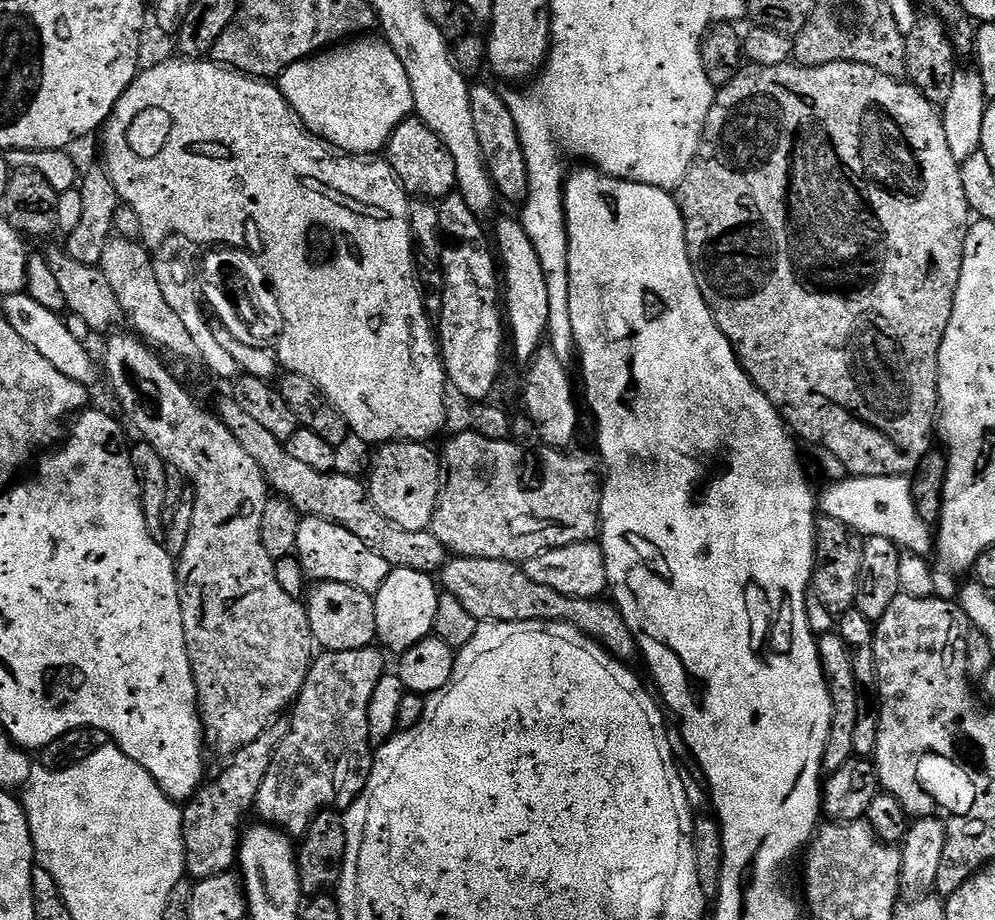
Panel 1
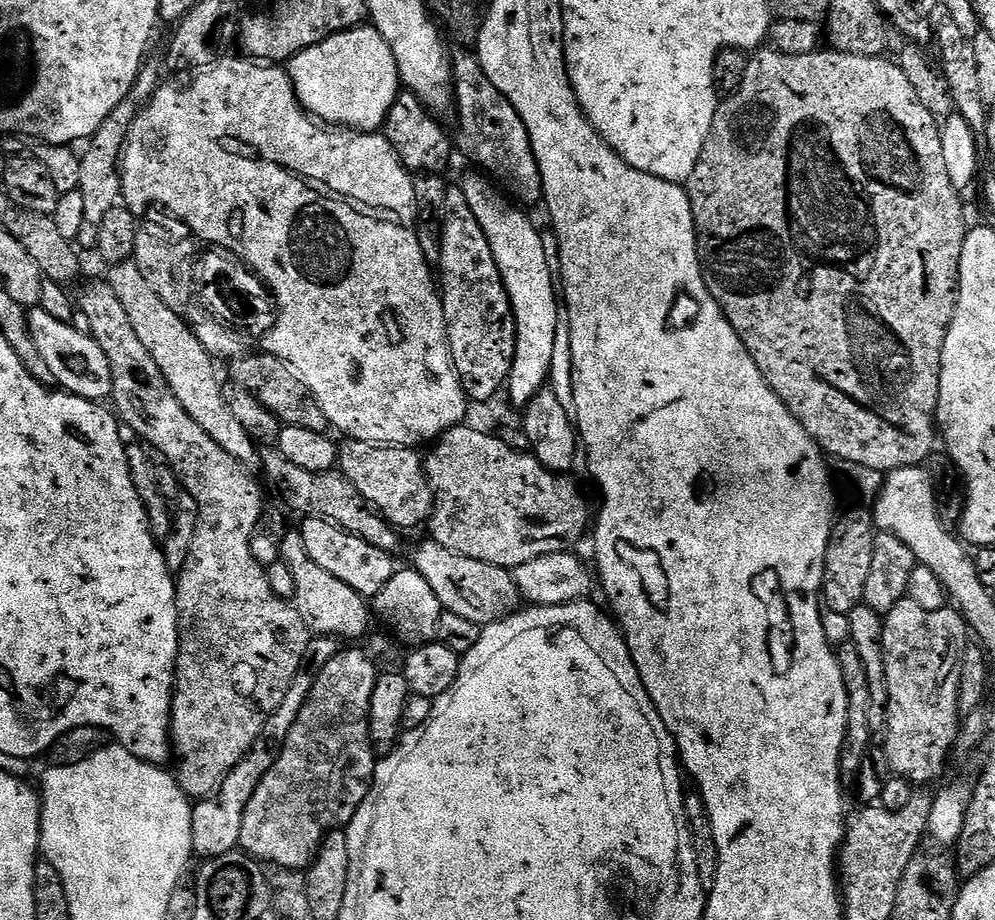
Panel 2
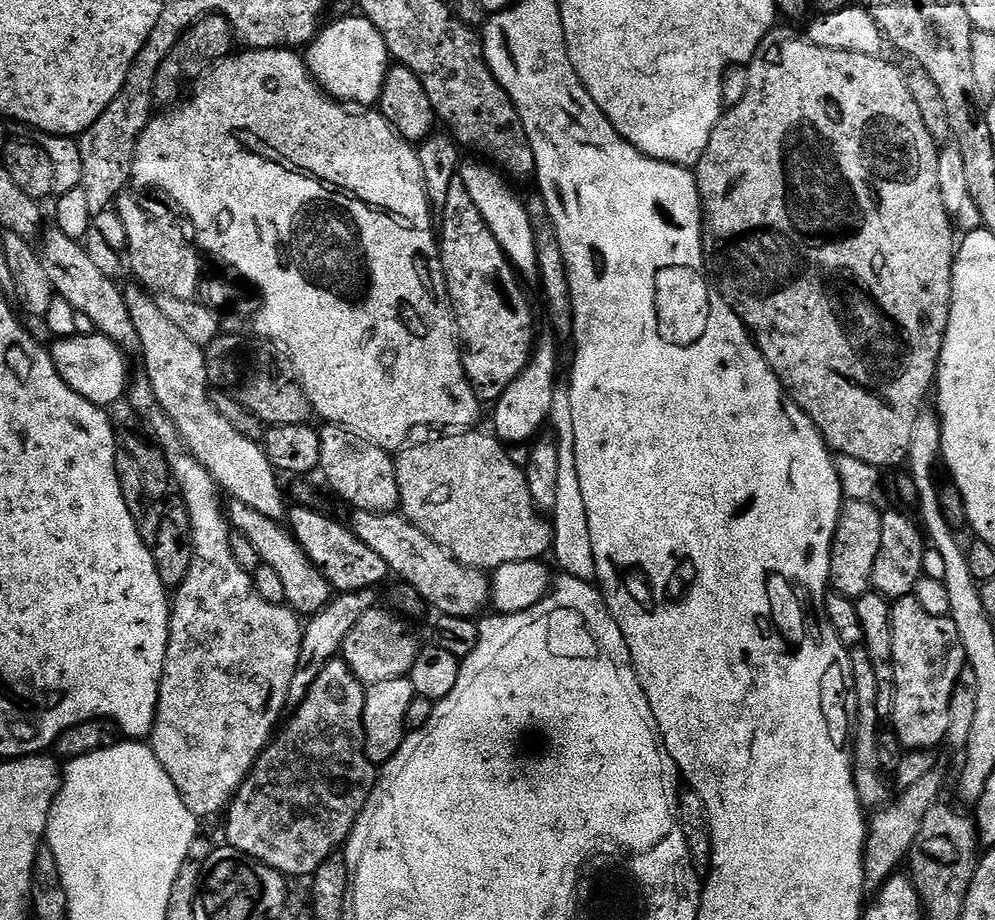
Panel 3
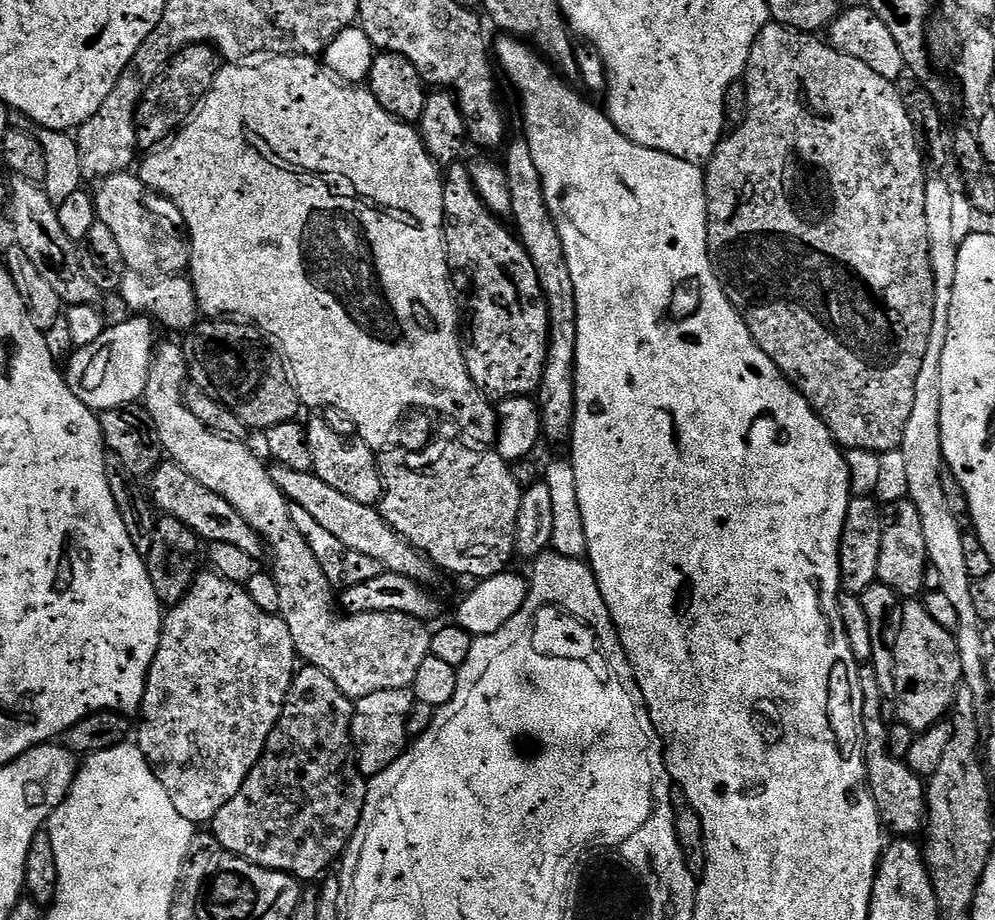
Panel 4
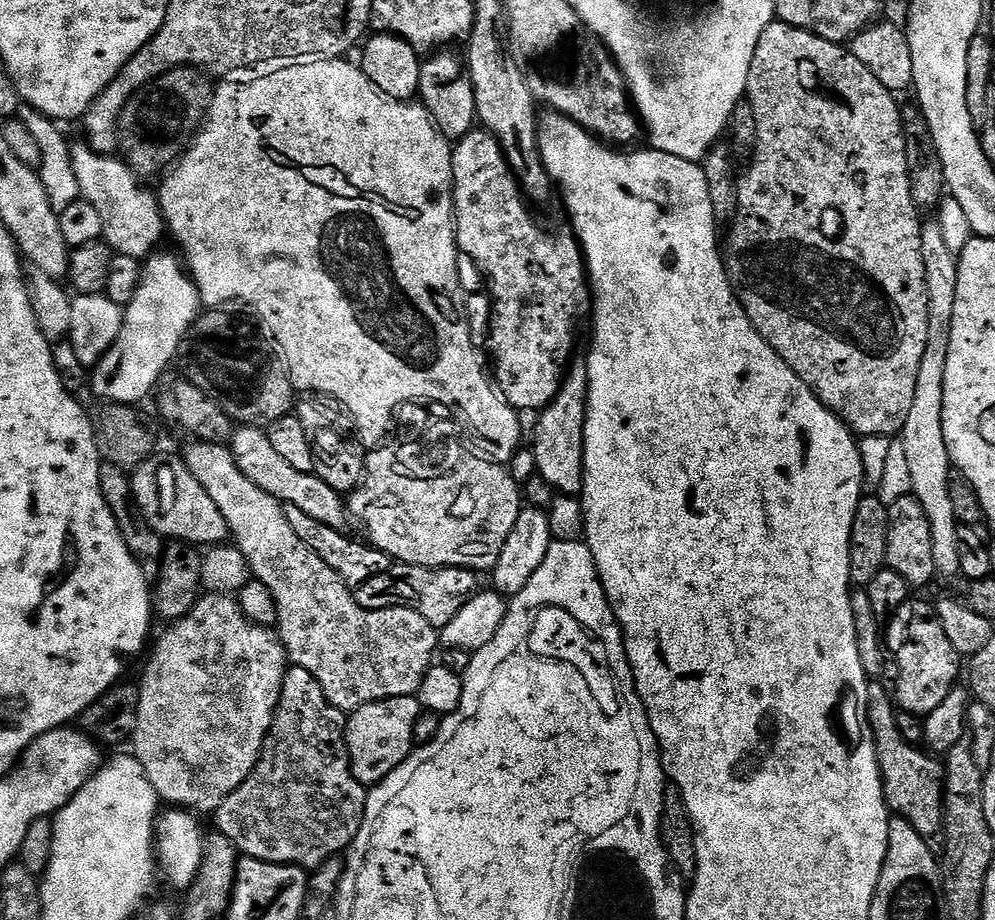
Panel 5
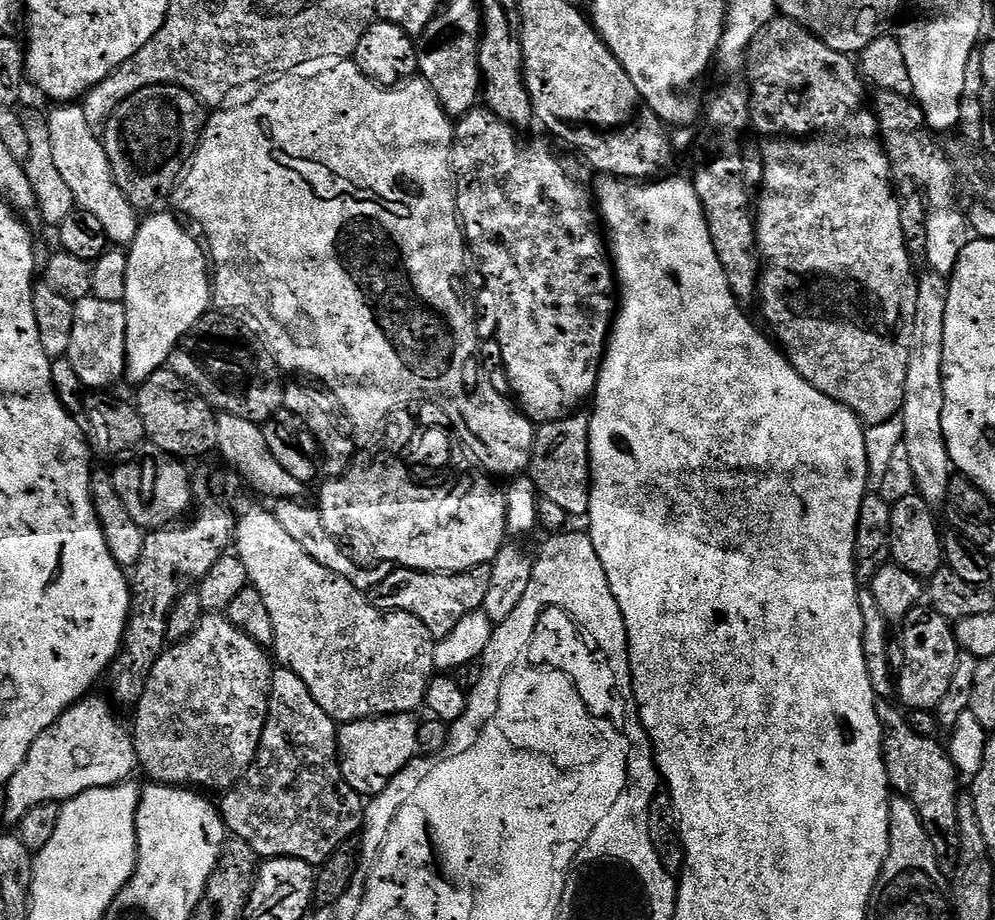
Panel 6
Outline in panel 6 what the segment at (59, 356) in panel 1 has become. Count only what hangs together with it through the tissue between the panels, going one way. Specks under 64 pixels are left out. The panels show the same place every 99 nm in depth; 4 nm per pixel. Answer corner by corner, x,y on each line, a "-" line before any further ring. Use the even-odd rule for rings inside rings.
157,211
143,221
134,242
127,249
128,265
124,279
123,306
126,314
125,362
126,380
139,386
157,370
165,367
172,359
172,351
180,341
196,327
199,320
209,315
212,304
212,281
210,279
210,260
206,248
199,239
195,240
171,211

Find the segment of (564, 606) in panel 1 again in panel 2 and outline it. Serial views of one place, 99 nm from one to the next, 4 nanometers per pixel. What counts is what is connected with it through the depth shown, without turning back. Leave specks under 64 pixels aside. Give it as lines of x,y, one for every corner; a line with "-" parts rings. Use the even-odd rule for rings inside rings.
425,538
413,554
414,571
422,574
434,590
441,609
453,612
461,618
470,618
470,622
481,626
493,624
495,620
505,620
521,607
522,597
516,577
502,566
490,562
478,562
478,558
466,558
457,552
451,552
431,538

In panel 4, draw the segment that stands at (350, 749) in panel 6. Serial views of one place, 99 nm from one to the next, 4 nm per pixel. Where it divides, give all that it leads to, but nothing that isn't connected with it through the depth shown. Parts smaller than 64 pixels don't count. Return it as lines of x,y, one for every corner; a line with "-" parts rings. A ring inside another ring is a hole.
411,688
378,690
378,694
366,694
366,698
355,701
352,710
352,747
356,749
356,762
366,778
376,776
386,766
398,759
410,744
406,730
406,718
416,705

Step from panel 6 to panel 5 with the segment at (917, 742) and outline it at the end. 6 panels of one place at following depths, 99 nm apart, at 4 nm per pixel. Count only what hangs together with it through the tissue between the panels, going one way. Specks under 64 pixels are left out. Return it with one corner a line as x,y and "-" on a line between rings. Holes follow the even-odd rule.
880,682
868,686
868,721
876,743
876,761
884,779
884,800
899,819
910,822
927,844
935,845
944,835
944,766
933,753
907,744
898,730
897,705

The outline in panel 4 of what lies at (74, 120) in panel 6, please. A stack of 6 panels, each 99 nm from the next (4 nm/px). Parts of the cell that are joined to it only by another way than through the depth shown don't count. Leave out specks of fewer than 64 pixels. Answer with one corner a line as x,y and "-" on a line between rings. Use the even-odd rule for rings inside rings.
131,171
119,172
117,176
107,176
99,181
95,189
96,219
110,228
121,250
124,264
129,272
147,276
178,276
189,267
190,245
168,224
163,224
144,205
146,189
139,175

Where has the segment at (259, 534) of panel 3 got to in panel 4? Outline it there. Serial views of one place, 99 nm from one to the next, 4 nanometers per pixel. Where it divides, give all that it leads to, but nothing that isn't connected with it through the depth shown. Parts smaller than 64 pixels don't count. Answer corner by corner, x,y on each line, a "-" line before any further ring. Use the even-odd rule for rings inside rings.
161,462
152,473
150,483
151,503
163,515
178,518
178,522
186,522
188,529
196,533
201,541
213,544
230,542
230,546
238,546
238,550
250,554
250,558
257,561
263,557
263,552
265,555
266,545
258,530
254,530
254,526
250,526
250,522
246,522
246,518
242,518
242,514
238,514
238,510
234,510
226,498
214,494
214,490
206,490
202,482
194,482
194,478
190,478
190,474
186,474
186,470
182,470
179,464

